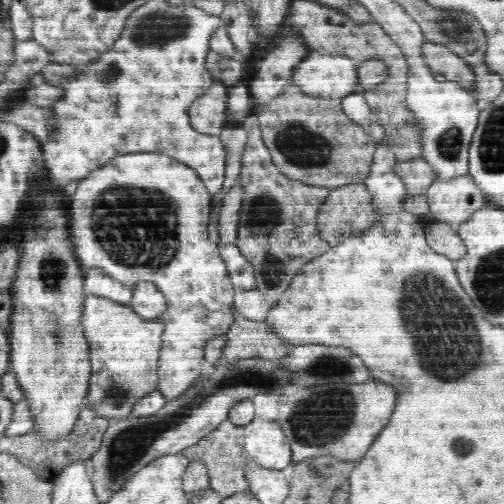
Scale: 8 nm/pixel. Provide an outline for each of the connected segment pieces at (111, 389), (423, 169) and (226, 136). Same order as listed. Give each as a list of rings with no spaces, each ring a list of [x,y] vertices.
[[[95,295],[84,296],[80,325],[88,343],[89,384],[86,396],[86,407],[106,421],[123,421],[130,419],[133,410],[144,396],[157,389],[157,362],[160,352],[160,338],[164,333],[164,324],[160,322],[146,322],[134,312],[129,305],[120,304]]]
[[[423,156],[414,160],[398,162],[398,168],[396,169],[403,176],[410,195],[424,195],[428,187],[439,178],[437,170],[427,160],[424,160]]]
[[[227,124],[220,135],[226,147],[227,159],[225,173],[227,182],[225,188],[240,179],[243,167],[243,154],[248,140],[248,131],[242,124]]]

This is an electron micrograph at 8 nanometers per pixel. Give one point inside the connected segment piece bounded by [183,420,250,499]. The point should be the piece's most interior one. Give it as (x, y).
(222, 449)

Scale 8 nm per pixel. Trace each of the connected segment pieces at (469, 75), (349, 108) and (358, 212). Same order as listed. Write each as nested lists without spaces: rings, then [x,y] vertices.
[[[429,41],[423,46],[425,59],[434,73],[445,75],[447,80],[461,83],[464,88],[474,90],[479,83],[479,73],[462,54],[454,52],[451,48]]]
[[[360,90],[341,97],[343,111],[352,120],[355,120],[358,124],[362,124],[371,133],[374,141],[378,137],[383,139],[384,131],[382,131],[382,127],[378,123],[378,117],[374,115],[364,98],[364,94]]]
[[[364,183],[349,184],[343,187],[331,189],[328,198],[319,208],[319,233],[330,245],[338,244],[344,236],[352,236],[362,232],[372,221],[372,207],[368,204],[368,191]]]

